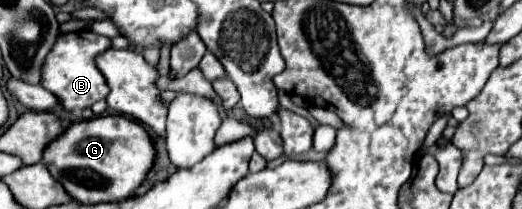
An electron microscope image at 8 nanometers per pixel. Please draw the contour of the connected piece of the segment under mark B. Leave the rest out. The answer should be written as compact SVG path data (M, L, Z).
M88 29L58 35L54 47L50 49L50 55L46 55L46 59L44 59L40 85L44 89L48 89L52 95L56 95L62 109L66 109L66 111L92 107L96 101L106 99L106 95L108 95L108 85L106 85L102 73L94 65L94 55L98 55L100 51L106 51L108 47L110 47L110 39L96 35Z

